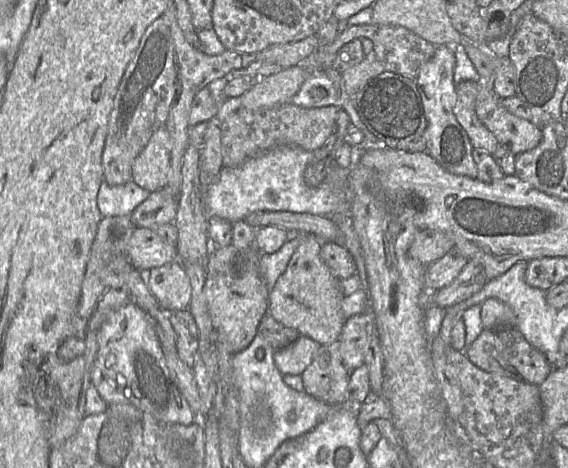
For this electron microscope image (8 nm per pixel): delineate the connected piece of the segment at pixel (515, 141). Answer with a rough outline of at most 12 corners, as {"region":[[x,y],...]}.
{"region":[[480,82],[477,117],[515,156],[534,149],[541,128],[508,112],[493,82]]}

